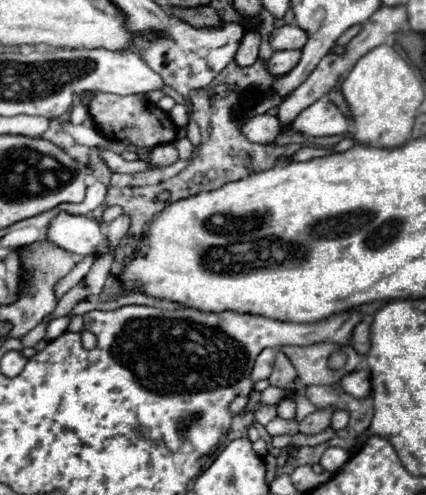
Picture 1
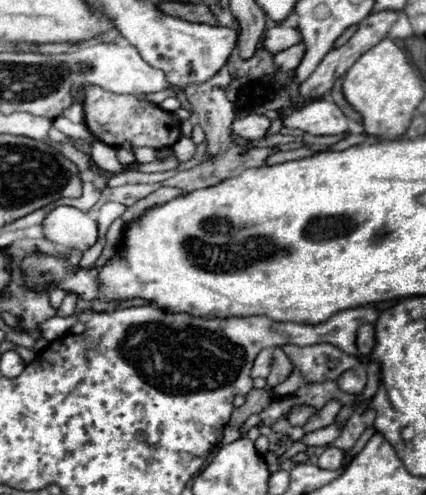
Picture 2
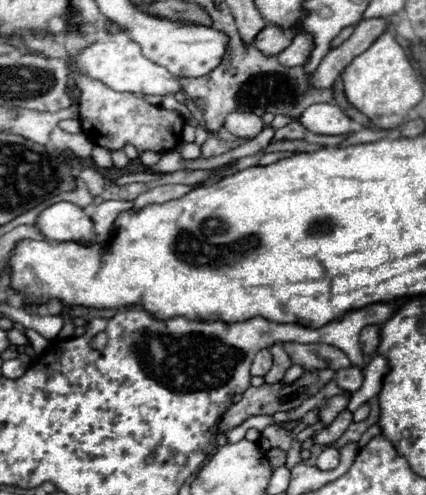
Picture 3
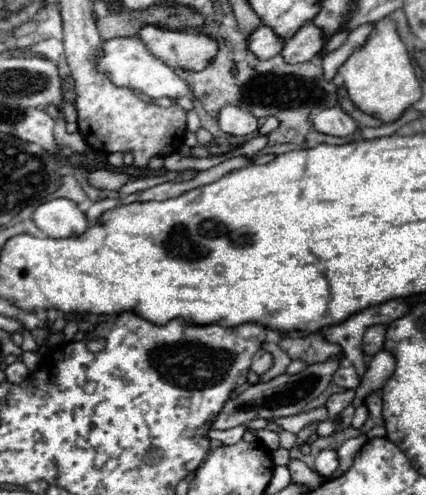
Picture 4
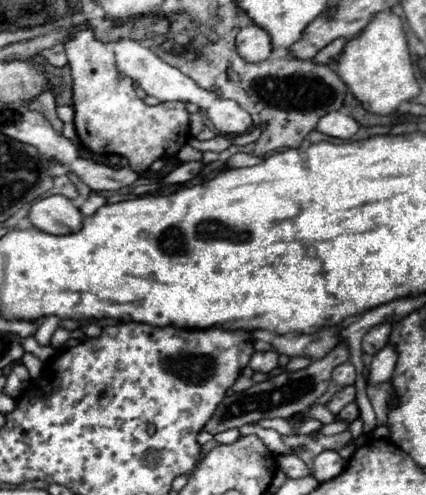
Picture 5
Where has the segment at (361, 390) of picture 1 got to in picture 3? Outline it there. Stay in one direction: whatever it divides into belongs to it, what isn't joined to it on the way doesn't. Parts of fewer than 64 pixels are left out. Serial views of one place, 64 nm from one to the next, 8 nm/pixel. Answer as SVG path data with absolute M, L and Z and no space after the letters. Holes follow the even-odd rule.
M350 366L350 368L342 368L340 372L334 374L334 382L348 394L354 394L362 382L364 382L364 370L358 366Z

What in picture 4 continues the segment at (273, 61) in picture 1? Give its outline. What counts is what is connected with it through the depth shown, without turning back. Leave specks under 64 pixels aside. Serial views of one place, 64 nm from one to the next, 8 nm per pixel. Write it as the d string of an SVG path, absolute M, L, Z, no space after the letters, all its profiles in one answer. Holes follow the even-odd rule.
M304 24L282 48L282 58L288 64L310 62L324 48L326 40L322 32L314 24Z

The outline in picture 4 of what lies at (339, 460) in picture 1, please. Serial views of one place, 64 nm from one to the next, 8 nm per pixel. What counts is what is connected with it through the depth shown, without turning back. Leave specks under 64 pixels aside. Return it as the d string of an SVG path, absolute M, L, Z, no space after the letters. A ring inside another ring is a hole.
M322 450L316 458L316 470L322 476L330 476L338 468L338 454L336 450Z

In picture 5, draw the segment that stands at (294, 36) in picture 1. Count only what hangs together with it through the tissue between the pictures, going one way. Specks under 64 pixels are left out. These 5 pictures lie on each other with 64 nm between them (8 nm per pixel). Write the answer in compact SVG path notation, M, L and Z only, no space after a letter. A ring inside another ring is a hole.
M256 24L242 28L240 36L236 38L236 44L240 48L240 54L252 62L262 62L272 54L270 34Z

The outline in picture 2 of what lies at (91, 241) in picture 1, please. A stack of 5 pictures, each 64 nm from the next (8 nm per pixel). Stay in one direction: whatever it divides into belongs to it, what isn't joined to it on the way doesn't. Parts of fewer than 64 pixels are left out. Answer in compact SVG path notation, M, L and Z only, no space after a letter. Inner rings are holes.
M70 206L54 208L44 224L44 236L68 250L86 252L92 244L98 242L98 224L86 214Z

